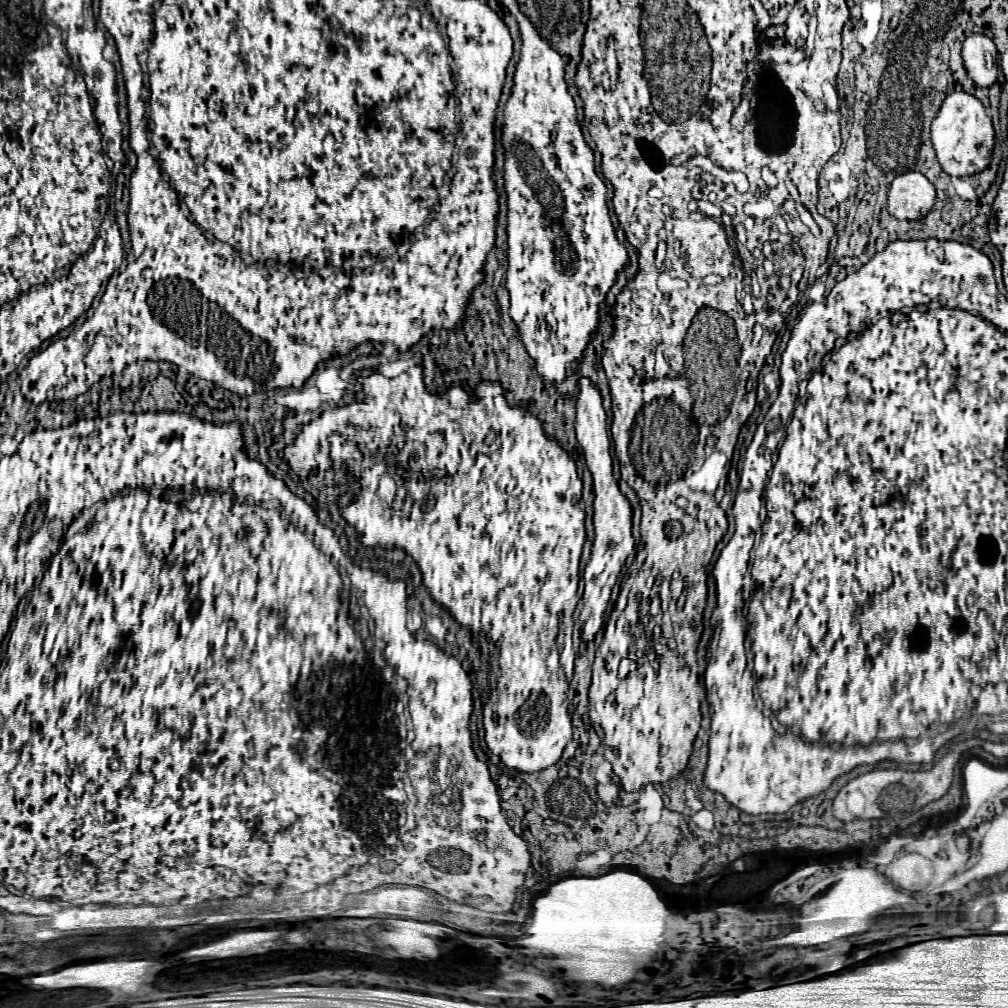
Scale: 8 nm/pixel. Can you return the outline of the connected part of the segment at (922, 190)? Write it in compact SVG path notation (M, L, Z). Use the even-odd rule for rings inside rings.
M918 171L898 175L888 193L888 211L896 219L924 219L936 201L934 185Z

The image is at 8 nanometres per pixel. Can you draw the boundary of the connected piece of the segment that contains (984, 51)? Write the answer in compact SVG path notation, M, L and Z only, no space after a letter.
M970 35L962 45L962 57L968 75L974 79L978 87L992 87L998 79L998 69L986 67L986 55L996 57L998 49L994 41L986 35Z

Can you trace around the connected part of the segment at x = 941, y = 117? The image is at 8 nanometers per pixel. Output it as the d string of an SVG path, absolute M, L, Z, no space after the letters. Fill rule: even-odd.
M950 93L934 123L932 123L932 143L936 149L936 159L942 169L952 177L976 175L990 165L994 151L994 127L992 119L986 115L984 105L970 93Z

